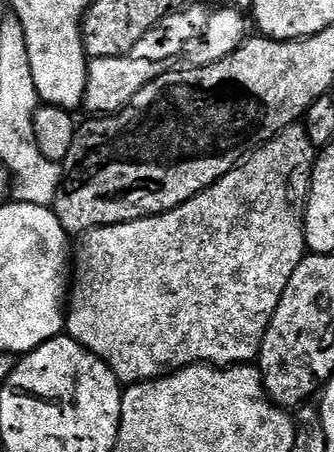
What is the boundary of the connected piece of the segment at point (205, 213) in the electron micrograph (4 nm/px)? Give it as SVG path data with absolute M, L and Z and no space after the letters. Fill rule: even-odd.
M303 125L285 128L281 134L264 143L261 147L256 147L239 166L233 168L225 177L221 177L212 187L206 187L200 195L195 195L189 201L185 201L180 207L174 207L171 211L166 211L160 215L150 215L144 219L134 219L128 223L114 223L108 227L94 227L92 231L84 231L78 236L77 242L73 247L73 278L69 283L69 306L65 311L65 331L71 338L76 339L86 351L92 351L96 357L107 364L111 371L117 376L120 384L130 385L145 382L151 379L158 379L160 376L168 374L169 369L180 369L191 367L195 364L208 364L214 368L227 368L235 364L254 364L259 357L259 350L263 344L265 333L269 329L269 321L273 317L273 313L277 309L277 305L281 301L281 297L285 293L285 287L289 285L289 279L293 277L293 273L297 270L297 265L301 265L304 255L308 254L307 234L303 228L303 217L307 206L307 192L311 190L311 170L315 167L317 158L317 148L314 143L307 137L307 128Z

